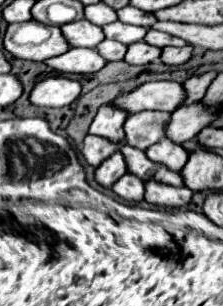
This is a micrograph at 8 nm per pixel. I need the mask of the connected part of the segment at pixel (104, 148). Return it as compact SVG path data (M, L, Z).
M87 134L81 152L83 152L85 160L87 160L91 166L97 168L105 158L109 158L109 156L115 154L115 152L119 152L123 146L125 146L125 142L109 144L109 140L103 140L103 138L99 138L99 136L91 136L91 134Z

